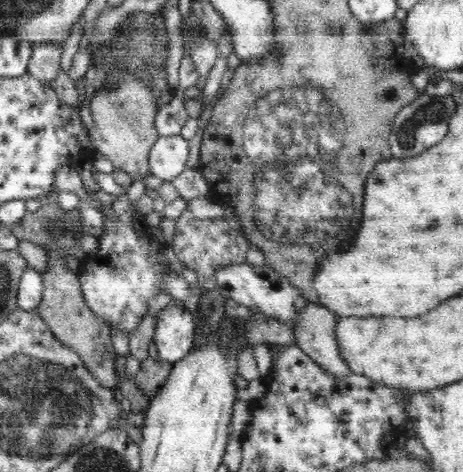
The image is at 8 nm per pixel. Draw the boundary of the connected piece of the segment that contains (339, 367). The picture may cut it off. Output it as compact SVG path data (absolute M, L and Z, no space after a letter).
M314 301L298 314L292 328L297 345L318 366L335 378L346 378L352 374L352 369L345 364L338 349L336 328L339 319L336 313Z

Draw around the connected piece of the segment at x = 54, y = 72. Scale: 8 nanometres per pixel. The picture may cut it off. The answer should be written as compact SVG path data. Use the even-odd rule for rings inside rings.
M34 45L26 74L34 76L45 86L52 86L61 70L63 50L60 45Z

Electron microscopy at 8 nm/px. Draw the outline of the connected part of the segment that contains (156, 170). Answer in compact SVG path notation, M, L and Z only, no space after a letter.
M181 135L159 136L148 156L149 173L165 182L172 182L186 169L188 140Z

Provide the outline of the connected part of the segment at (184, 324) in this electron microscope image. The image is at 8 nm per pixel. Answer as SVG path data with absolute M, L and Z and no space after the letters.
M172 300L172 304L166 305L166 310L160 314L154 334L159 358L168 361L169 366L182 361L194 349L195 330L193 314L186 312L186 308L182 308L178 301Z

